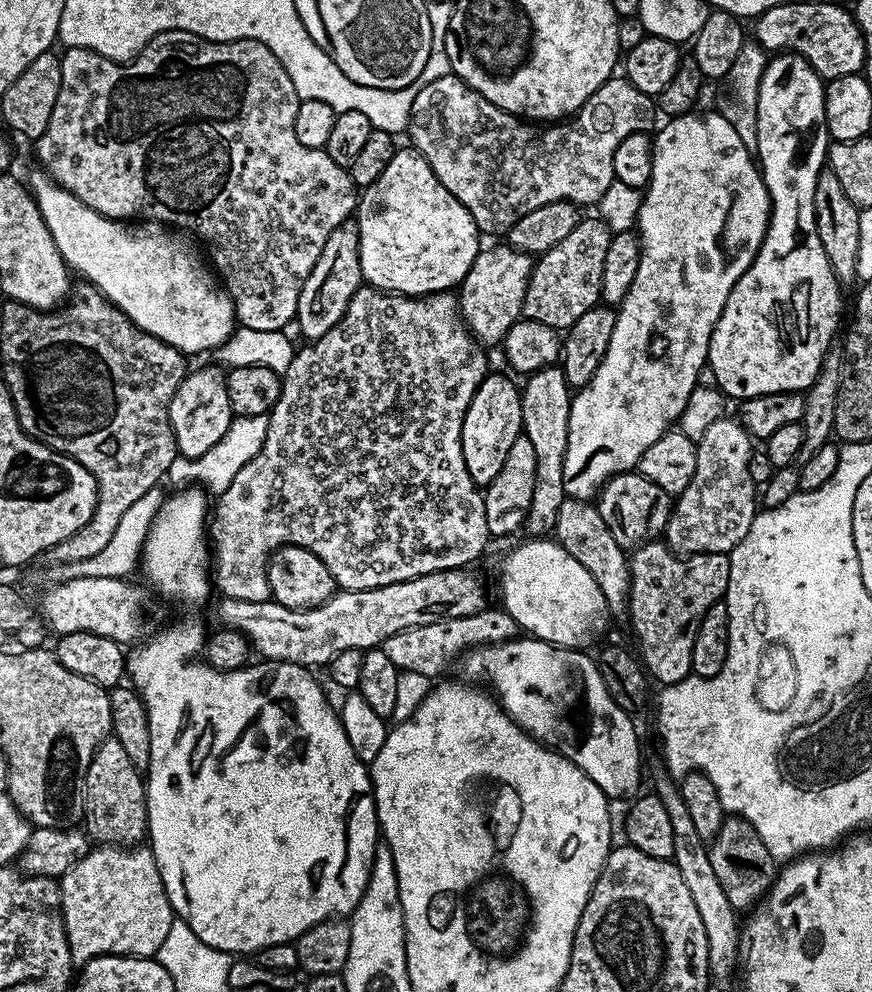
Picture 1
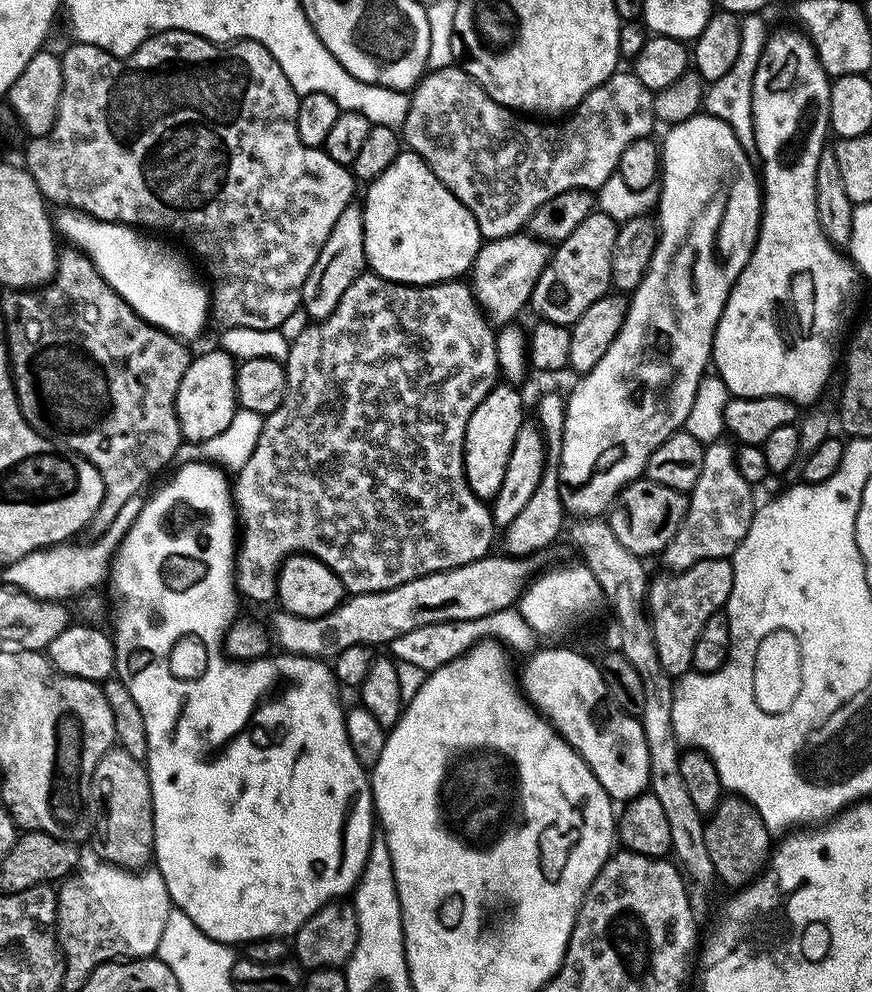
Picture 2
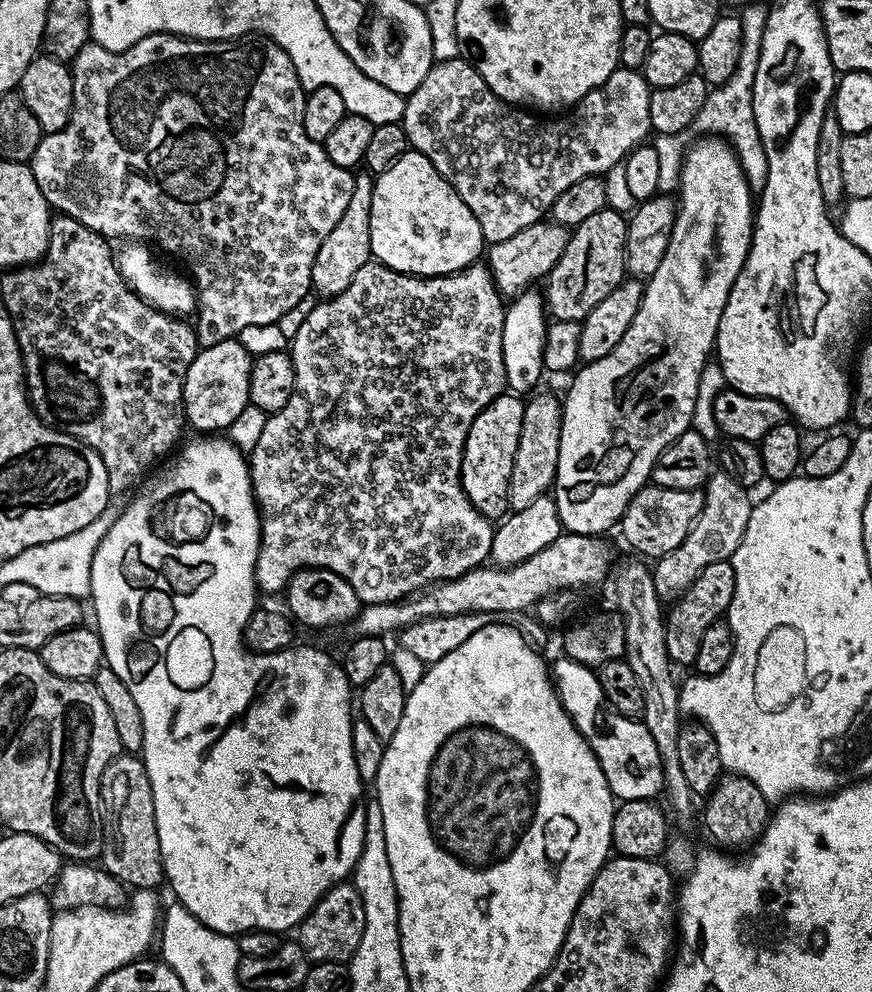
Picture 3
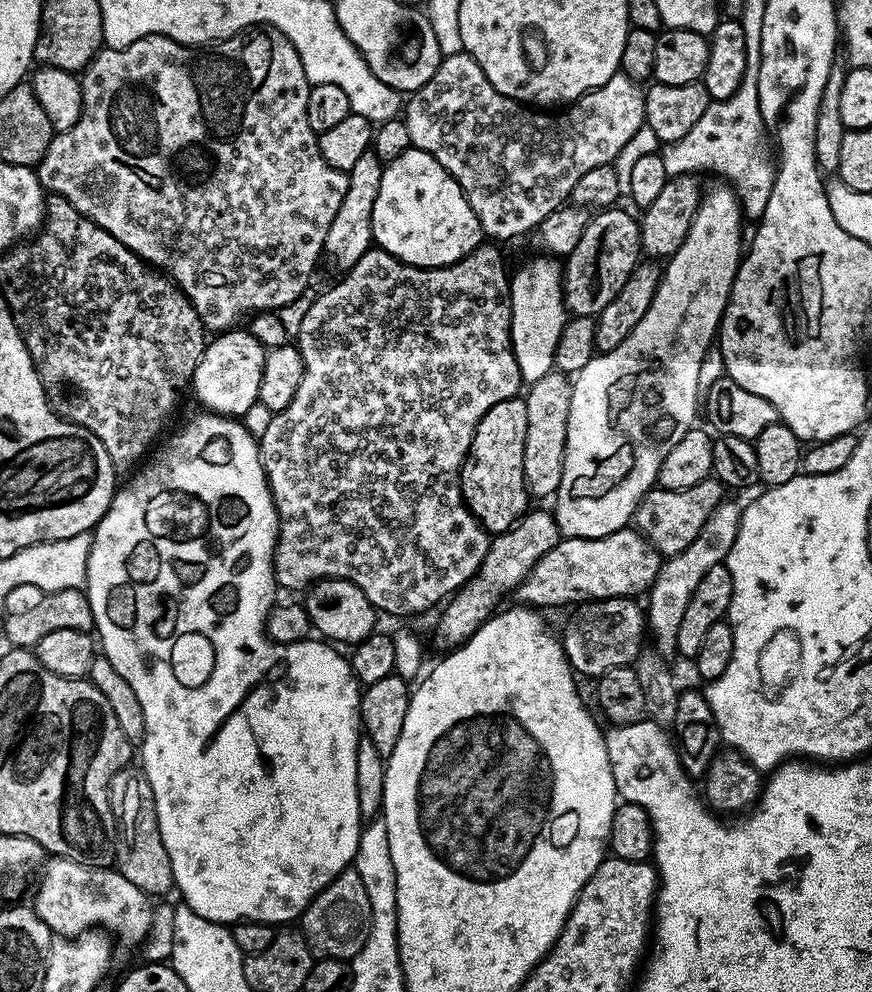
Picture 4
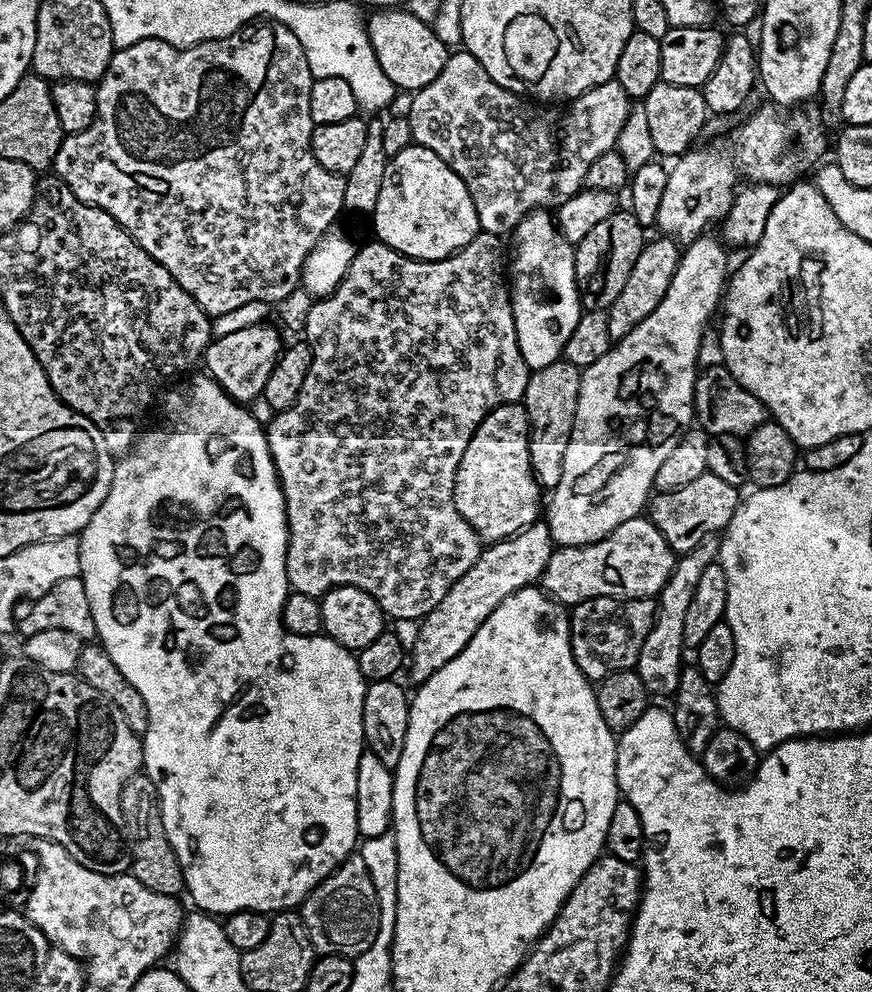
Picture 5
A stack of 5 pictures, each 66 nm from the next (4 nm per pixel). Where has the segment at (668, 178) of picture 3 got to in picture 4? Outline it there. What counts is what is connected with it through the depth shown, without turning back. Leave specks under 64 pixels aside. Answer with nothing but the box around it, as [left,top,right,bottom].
[660,89,776,222]

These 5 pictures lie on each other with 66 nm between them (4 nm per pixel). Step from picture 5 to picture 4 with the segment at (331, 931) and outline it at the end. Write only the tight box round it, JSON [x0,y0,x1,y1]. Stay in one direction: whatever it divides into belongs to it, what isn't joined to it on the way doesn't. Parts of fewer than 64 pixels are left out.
[298,866,372,961]

